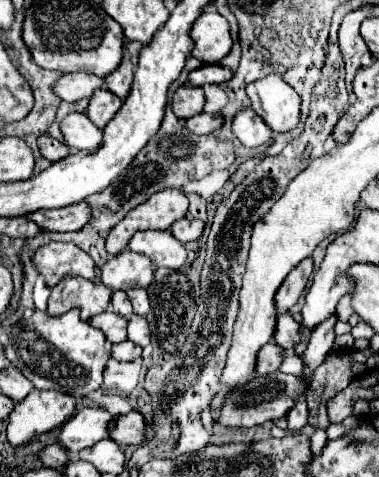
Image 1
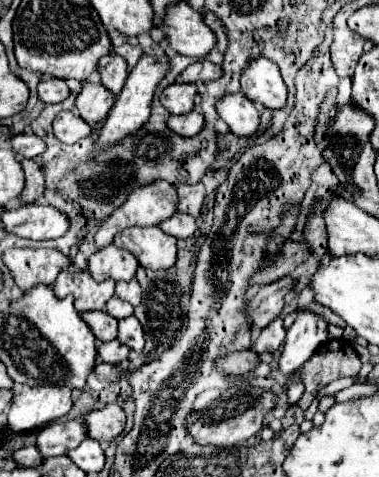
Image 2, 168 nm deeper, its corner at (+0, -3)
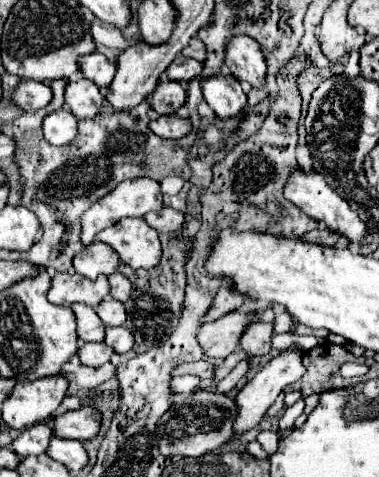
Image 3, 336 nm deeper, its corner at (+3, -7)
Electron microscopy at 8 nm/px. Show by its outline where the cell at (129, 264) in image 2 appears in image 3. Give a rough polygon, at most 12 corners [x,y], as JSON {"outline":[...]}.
{"outline":[[100,243],[84,247],[76,271],[92,281],[116,273],[120,257]]}

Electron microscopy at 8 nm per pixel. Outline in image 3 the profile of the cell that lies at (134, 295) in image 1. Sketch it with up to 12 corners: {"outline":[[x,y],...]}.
{"outline":[[122,273],[108,275],[110,295],[122,303],[130,299],[132,285]]}

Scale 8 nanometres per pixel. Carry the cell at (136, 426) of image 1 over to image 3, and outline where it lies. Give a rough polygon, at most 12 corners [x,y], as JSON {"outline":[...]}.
{"outline":[[80,407],[54,417],[54,433],[90,441],[98,435],[102,415]]}

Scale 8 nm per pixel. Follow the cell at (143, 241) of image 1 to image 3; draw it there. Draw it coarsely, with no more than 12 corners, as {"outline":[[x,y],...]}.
{"outline":[[122,219],[100,231],[132,269],[160,261],[158,233],[144,219]]}

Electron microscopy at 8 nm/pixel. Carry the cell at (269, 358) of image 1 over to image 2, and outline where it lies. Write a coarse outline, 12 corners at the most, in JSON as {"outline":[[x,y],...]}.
{"outline":[[253,349],[227,353],[215,359],[225,373],[249,375],[259,365]]}

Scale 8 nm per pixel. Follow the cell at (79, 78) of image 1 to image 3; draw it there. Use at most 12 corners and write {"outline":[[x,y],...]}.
{"outline":[[22,81],[12,99],[24,111],[52,101],[52,87]]}

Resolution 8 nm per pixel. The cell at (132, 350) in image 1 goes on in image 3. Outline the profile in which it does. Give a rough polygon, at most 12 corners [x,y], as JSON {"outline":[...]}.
{"outline":[[84,343],[80,361],[90,367],[110,363],[114,351],[106,343]]}

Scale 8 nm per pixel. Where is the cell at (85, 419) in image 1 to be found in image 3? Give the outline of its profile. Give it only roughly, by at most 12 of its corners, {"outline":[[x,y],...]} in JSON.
{"outline":[[32,425],[12,445],[20,457],[42,455],[52,427]]}

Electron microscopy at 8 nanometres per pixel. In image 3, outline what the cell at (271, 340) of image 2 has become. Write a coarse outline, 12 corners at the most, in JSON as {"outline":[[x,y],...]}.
{"outline":[[264,321],[252,323],[240,347],[250,357],[268,355],[274,329]]}

